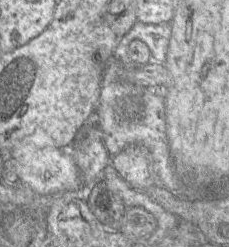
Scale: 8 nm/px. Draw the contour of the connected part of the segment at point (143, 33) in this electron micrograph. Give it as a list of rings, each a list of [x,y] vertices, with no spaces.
[[[137,21],[133,27],[119,39],[118,43],[126,42],[126,40],[128,40],[128,42],[141,40],[151,51],[151,61],[165,63],[171,33],[172,26],[170,22],[145,24]]]

